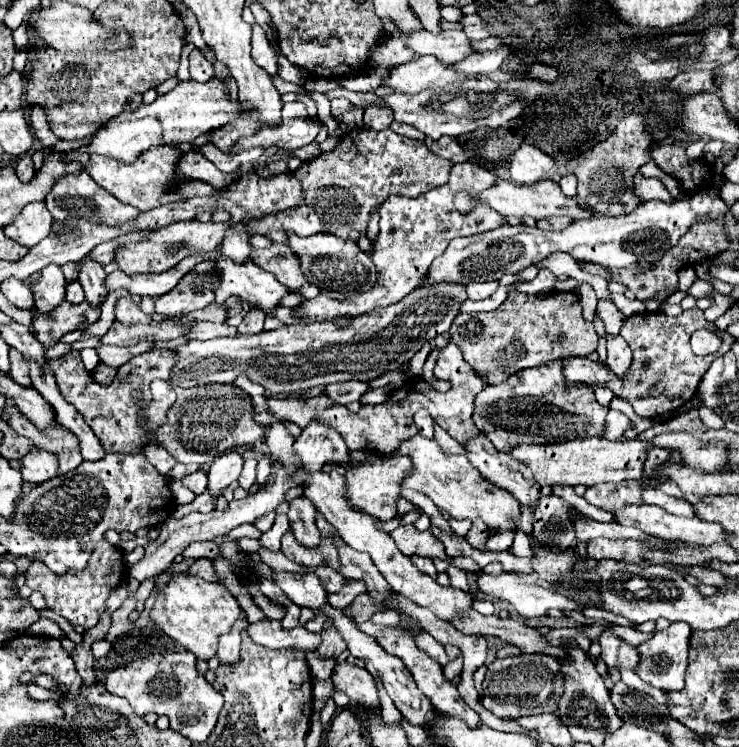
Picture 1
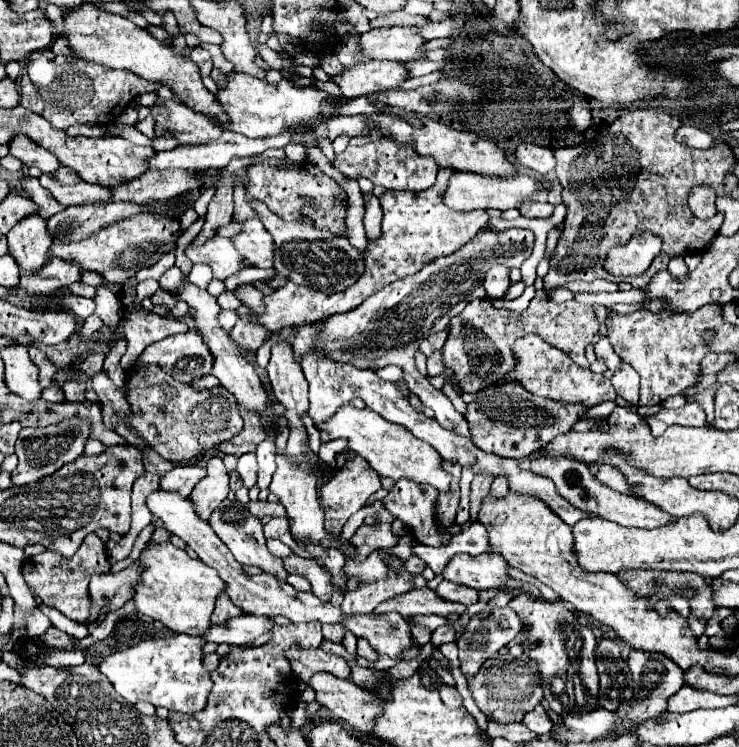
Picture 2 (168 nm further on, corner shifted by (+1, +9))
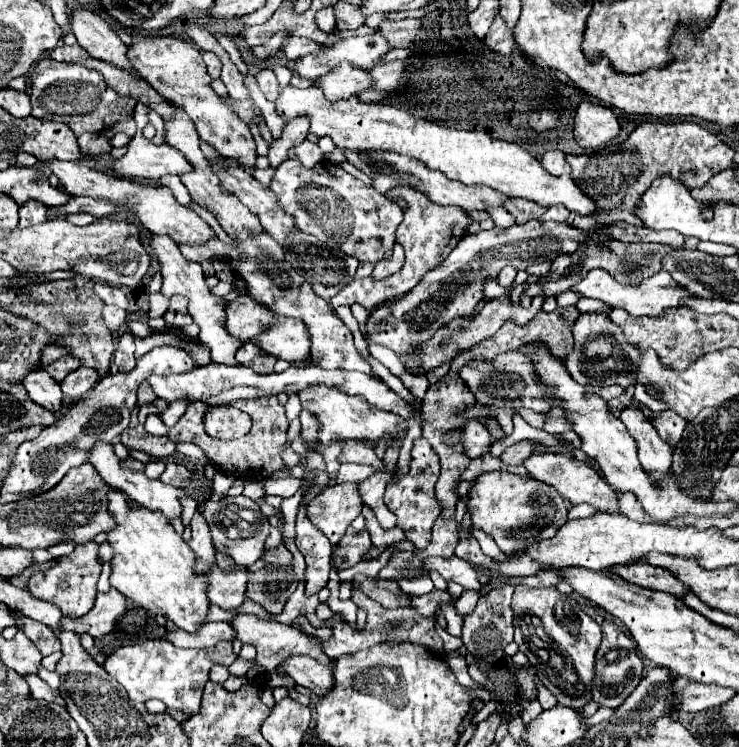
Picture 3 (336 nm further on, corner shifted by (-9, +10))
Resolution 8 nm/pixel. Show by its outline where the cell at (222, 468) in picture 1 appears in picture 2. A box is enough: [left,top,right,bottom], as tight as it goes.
[190,455,230,521]

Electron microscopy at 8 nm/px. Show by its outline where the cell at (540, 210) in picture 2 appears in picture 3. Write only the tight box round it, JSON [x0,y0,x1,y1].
[504,198,546,224]

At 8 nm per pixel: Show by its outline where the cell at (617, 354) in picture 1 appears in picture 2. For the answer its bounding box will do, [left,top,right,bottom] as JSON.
[612,361,640,405]

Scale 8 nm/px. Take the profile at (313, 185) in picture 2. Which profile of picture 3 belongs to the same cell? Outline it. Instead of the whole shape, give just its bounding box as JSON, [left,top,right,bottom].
[270,158,404,264]

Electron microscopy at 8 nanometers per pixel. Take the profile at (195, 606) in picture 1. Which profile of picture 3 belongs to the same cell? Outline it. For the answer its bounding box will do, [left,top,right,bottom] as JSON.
[108,490,208,632]

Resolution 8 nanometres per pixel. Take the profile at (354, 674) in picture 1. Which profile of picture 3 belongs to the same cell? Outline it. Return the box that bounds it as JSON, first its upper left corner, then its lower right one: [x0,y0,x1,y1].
[230,614,332,706]

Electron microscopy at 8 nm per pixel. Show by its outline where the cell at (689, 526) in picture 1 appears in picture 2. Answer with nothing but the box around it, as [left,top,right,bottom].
[532,457,676,529]

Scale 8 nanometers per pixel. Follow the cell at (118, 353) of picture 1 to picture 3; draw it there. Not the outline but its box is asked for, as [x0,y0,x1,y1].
[60,366,98,400]

